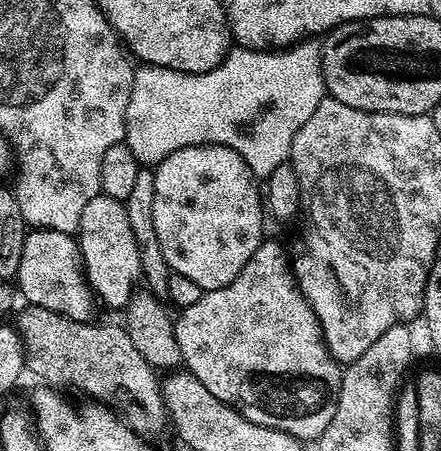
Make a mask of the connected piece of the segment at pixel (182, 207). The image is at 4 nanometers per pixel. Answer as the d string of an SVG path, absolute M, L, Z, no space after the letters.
M206 143L202 147L178 149L174 153L167 155L161 163L155 164L154 170L156 172L154 177L154 229L156 230L158 245L162 249L162 257L165 263L175 274L190 277L190 281L194 281L194 285L198 285L205 292L222 289L226 285L230 285L230 281L234 281L234 277L238 277L238 273L242 273L242 265L246 265L246 261L250 261L250 257L254 257L254 249L258 249L258 245L266 235L266 232L264 232L266 207L262 202L261 188L260 191L256 188L256 183L258 183L257 176L253 175L243 157L238 153L234 153L234 149L214 145L213 143Z

